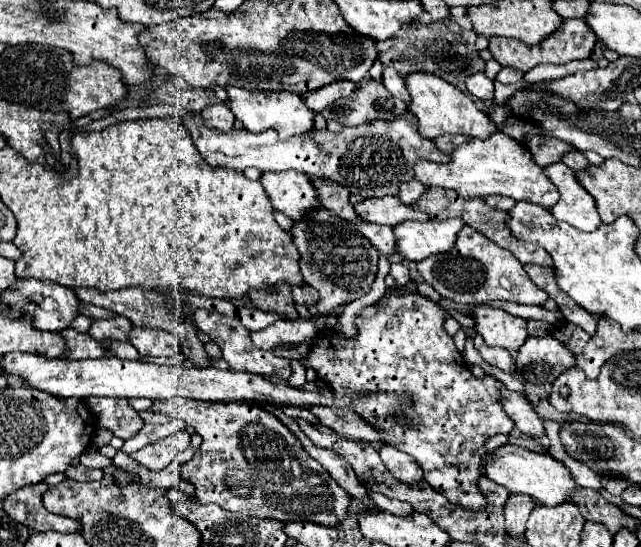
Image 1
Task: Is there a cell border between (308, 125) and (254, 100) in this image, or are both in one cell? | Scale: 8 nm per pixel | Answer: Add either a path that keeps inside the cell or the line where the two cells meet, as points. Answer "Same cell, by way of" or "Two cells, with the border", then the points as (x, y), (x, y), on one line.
Same cell, by way of (258, 109)

